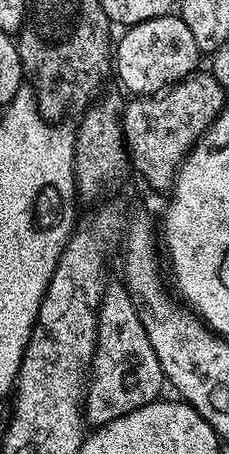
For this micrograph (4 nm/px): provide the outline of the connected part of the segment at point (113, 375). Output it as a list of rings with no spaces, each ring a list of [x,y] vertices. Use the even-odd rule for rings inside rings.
[[[107,283],[102,304],[98,307],[98,345],[88,373],[84,401],[87,425],[101,426],[140,406],[153,404],[163,395],[162,384],[164,388],[166,383],[166,375],[152,350],[139,305],[127,292],[125,283]]]

